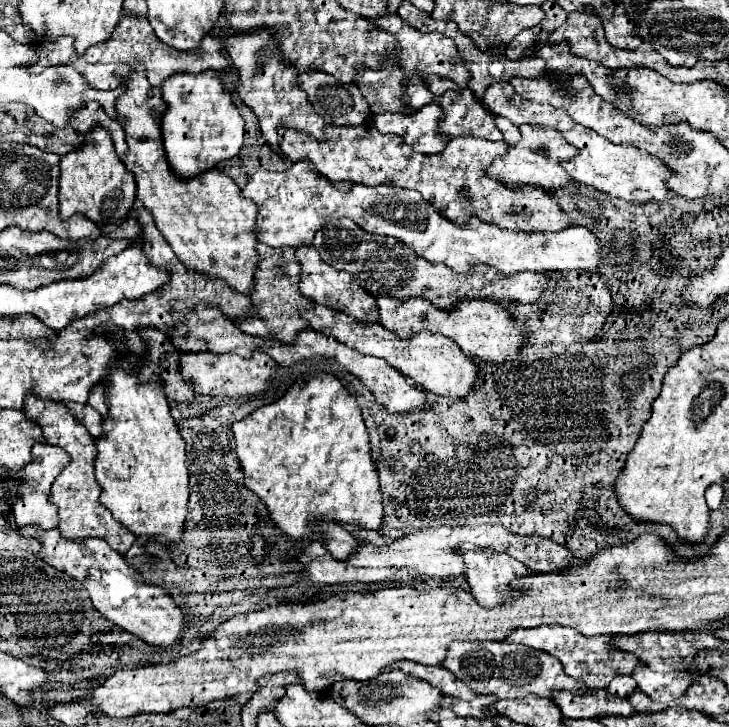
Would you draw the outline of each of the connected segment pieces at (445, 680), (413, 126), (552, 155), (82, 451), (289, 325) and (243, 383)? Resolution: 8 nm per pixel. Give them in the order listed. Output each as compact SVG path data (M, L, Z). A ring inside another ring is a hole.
M396 661L396 663L388 665L386 669L388 671L400 669L406 675L412 675L412 677L422 679L422 681L430 681L430 685L438 685L438 689L444 695L452 695L452 697L466 699L466 701L476 697L476 693L468 685L464 685L460 679L454 677L452 671L448 671L448 669L440 667L440 665L430 667L430 665L420 665L420 663L412 663L412 661Z
M430 103L410 117L402 117L402 113L374 115L374 125L384 135L400 135L414 151L434 155L446 147L444 137L440 137L440 117L444 117L444 113L440 113L440 105Z
M522 125L520 133L522 133L522 139L516 145L508 145L508 151L506 151L504 157L500 157L498 161L492 161L492 165L488 167L488 175L496 177L496 179L500 179L504 183L538 185L538 187L544 187L548 191L568 187L568 183L572 179L560 167L560 163L574 157L578 153L578 149L568 145L564 141L564 137L560 137L560 133L556 133L554 129L542 127L542 125ZM538 149L546 149L546 153L540 155Z
M28 393L24 399L24 415L28 421L36 423L42 427L42 435L46 443L62 447L70 455L70 463L64 467L64 471L56 477L52 483L50 499L54 505L58 505L58 517L60 517L60 533L66 539L84 539L84 537L98 537L108 541L108 545L124 555L132 543L136 541L136 535L128 531L124 525L120 525L112 513L100 505L100 485L94 479L94 457L96 457L96 447L94 447L94 437L90 437L88 429L74 417L74 413L60 401L50 401L50 399L40 399L34 393Z
M264 243L256 245L256 253L260 257L256 273L254 273L254 291L250 295L252 301L252 313L240 321L238 329L242 329L248 335L258 335L258 337L268 337L276 339L282 343L292 343L296 335L308 327L308 323L298 315L300 307L312 307L314 303L306 299L300 289L300 265L294 257L292 247L268 247Z
M256 351L250 359L236 355L214 355L214 353L186 353L180 359L180 373L188 379L196 393L200 395L226 395L226 397L242 397L242 395L258 395L266 391L268 381L276 363L264 351Z

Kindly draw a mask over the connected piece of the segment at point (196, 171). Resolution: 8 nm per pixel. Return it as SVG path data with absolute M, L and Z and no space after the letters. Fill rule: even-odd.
M178 73L168 77L160 89L164 101L168 103L168 111L162 117L164 149L168 163L178 177L192 179L238 155L244 139L244 119L224 87L222 73Z

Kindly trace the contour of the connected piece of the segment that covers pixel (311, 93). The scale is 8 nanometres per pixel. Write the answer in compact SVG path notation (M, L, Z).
M312 71L298 75L298 85L308 93L308 101L326 123L356 127L370 115L368 103L354 83L340 85L332 75Z

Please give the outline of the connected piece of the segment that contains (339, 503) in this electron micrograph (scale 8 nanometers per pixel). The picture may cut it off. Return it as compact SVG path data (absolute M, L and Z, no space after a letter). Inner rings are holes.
M310 373L306 379L302 381L296 381L278 401L264 405L256 411L252 411L248 417L244 417L242 421L234 423L232 427L234 431L234 439L236 439L236 453L238 453L238 459L240 459L240 465L242 465L242 471L246 475L244 479L244 485L254 491L268 507L270 511L270 517L272 521L276 523L276 527L280 531L284 531L286 535L294 537L294 539L306 539L308 533L310 533L310 525L313 521L338 521L339 523L354 523L358 527L364 527L364 529L378 529L380 523L382 523L382 495L380 495L380 485L378 485L378 471L374 467L374 461L370 457L370 443L368 443L368 431L366 431L366 425L364 425L364 419L362 419L362 411L356 403L356 399L342 387L342 383L330 375L330 373Z

